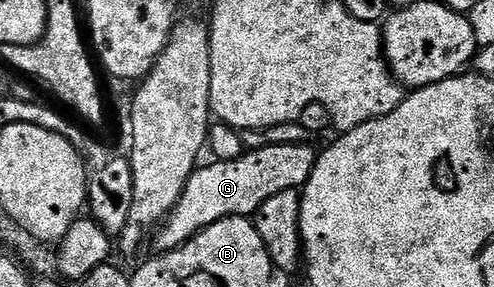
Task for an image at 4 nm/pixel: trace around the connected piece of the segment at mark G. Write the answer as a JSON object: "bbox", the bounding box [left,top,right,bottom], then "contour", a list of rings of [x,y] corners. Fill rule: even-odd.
{"bbox":[155,143,318,254],"contour":[[[311,143],[268,145],[258,149],[249,148],[243,156],[233,160],[213,159],[212,164],[201,163],[190,174],[182,198],[155,233],[155,251],[160,254],[173,252],[222,218],[255,217],[262,202],[274,198],[274,194],[282,194],[282,190],[303,189],[316,165],[318,152],[312,147]]]}

